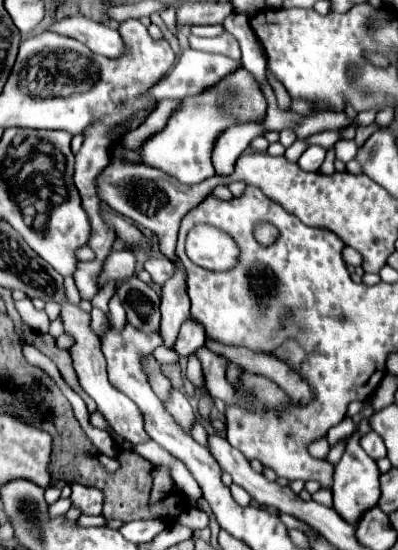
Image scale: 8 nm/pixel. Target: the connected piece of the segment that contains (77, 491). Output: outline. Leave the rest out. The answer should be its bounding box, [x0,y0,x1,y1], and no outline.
[71,485,103,515]

